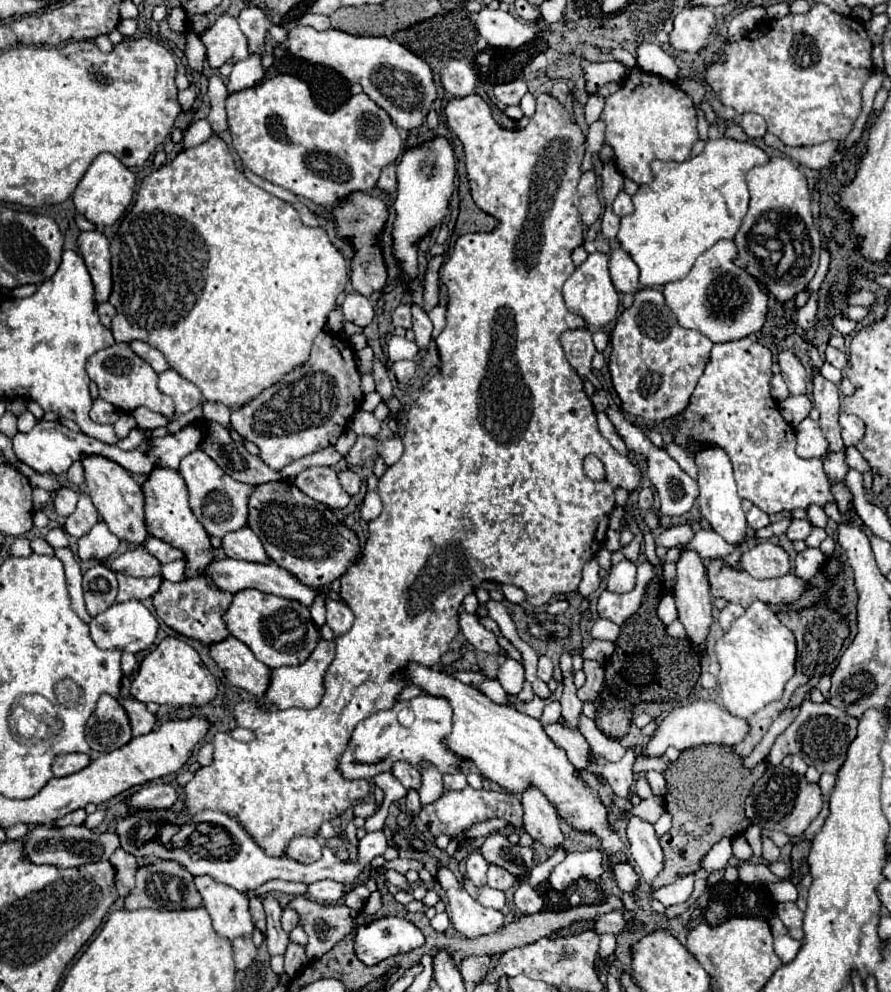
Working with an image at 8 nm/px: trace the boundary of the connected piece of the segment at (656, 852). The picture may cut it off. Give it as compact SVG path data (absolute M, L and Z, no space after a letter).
M629 816L627 824L627 842L633 860L641 868L641 876L651 884L655 874L663 868L663 850L651 822L645 822L639 816Z

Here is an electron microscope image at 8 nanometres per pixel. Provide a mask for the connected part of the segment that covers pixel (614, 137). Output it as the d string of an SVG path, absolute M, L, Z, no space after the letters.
M641 70L627 72L625 80L621 82L621 88L605 100L601 120L607 126L605 146L611 146L613 152L615 152L617 170L625 178L631 178L633 182L637 182L639 186L641 184L651 184L651 162L653 160L685 162L691 154L691 146L697 142L697 112L695 112L693 100L675 82L669 82L661 76L641 72Z

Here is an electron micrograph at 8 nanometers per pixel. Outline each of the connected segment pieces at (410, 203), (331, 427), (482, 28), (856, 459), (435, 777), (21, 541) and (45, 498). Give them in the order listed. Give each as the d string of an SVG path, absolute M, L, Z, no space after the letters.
M437 136L435 140L407 150L399 162L397 170L397 200L395 200L395 230L393 230L393 248L395 258L401 264L405 276L417 276L417 242L433 230L445 216L449 198L453 192L453 178L455 178L455 154L453 146Z
M321 330L315 338L311 358L285 374L277 384L263 390L249 404L231 410L231 422L243 440L257 444L261 460L281 470L289 462L313 454L321 448L335 446L345 432L349 416L361 406L361 378L355 364L355 352L339 334Z
M483 8L477 14L475 24L479 34L495 48L519 48L539 36L543 28L547 28L547 22L541 22L539 26L529 26L527 22L511 16L509 12L489 8Z
M845 446L845 462L847 462L851 468L859 470L859 472L869 472L869 466L867 466L865 458L857 452L855 446Z
M423 762L421 764L421 788L419 788L419 796L421 796L421 804L431 804L435 802L435 798L439 798L439 794L443 794L443 778L441 772L431 764L431 762Z
M19 536L19 538L11 544L9 554L11 554L11 556L27 556L27 554L31 554L29 540L27 540L27 538L23 538L23 536Z
M33 488L33 508L35 510L43 510L47 508L51 502L51 494L43 488Z

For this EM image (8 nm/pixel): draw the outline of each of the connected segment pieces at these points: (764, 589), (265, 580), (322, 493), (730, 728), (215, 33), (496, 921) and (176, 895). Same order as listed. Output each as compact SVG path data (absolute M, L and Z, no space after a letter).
M711 560L709 562L707 578L709 578L709 584L711 584L711 594L715 598L723 598L723 594L725 594L725 598L729 602L737 602L743 608L747 608L755 600L761 600L765 604L787 604L787 602L797 600L801 596L803 588L805 588L805 580L801 580L801 578L797 578L793 574L785 574L785 576L771 578L771 580L757 580L757 578L751 578L743 570L729 570L725 574L725 582L723 582L723 560Z
M225 558L225 560L213 560L207 568L205 568L205 574L215 582L215 586L223 592L239 592L239 590L245 590L245 588L255 588L255 590L261 590L261 592L269 592L269 594L277 594L277 596L283 596L283 598L291 598L291 600L297 600L305 606L311 606L313 604L313 598L315 598L315 590L301 584L299 580L295 580L295 576L291 576L289 572L285 572L283 568L279 568L275 562L267 562L267 564L261 564L261 562L247 562L247 560L235 560L235 558Z
M331 466L307 468L293 478L293 484L327 508L345 508L351 500L351 496L339 486L337 470Z
M695 700L687 706L679 706L669 712L665 720L661 720L655 736L647 746L647 756L663 756L669 746L677 750L685 750L699 744L727 744L735 746L749 734L749 724L741 718L731 716L719 702L715 700Z
M223 14L215 20L213 26L205 28L199 34L207 62L211 68L221 68L225 62L235 64L243 58L247 58L247 38L239 28L237 18Z
M437 866L435 880L445 890L449 900L449 916L457 932L465 934L467 938L477 938L481 934L491 934L499 926L505 924L501 910L483 908L467 890L459 884L455 874L447 866Z
M155 860L137 868L135 888L125 898L125 910L155 908L155 910L185 910L201 906L201 898L193 888L193 876L171 860Z

